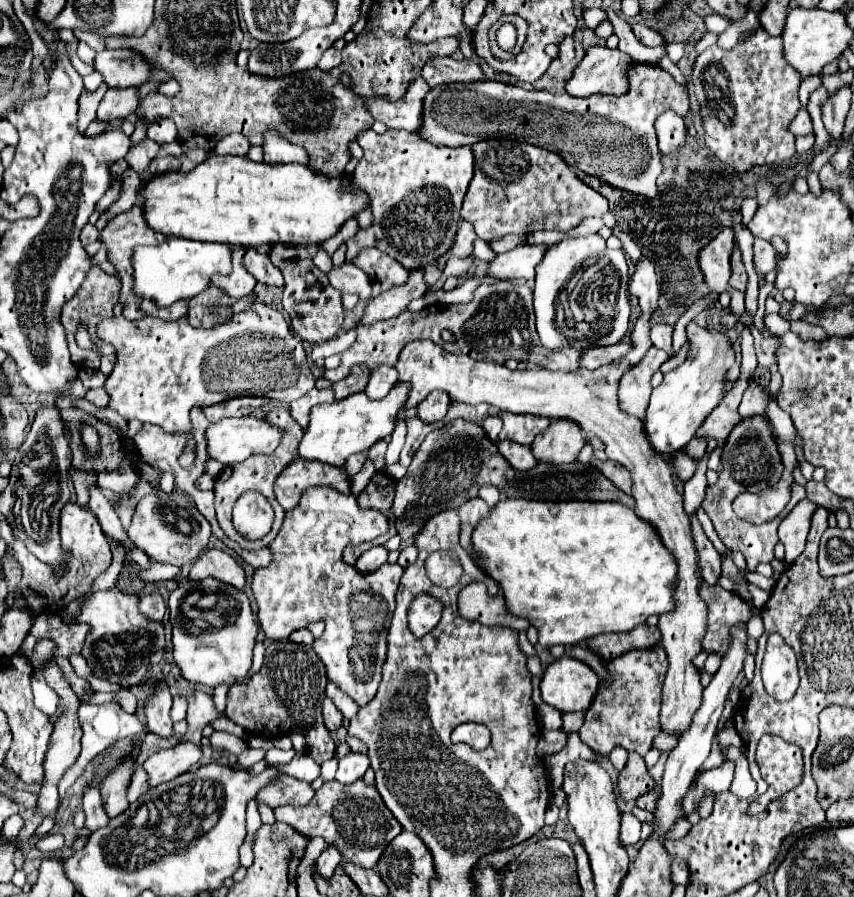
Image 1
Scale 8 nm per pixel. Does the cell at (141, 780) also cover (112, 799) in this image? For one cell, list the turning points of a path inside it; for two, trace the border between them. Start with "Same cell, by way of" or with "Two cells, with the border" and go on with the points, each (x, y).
Two cells, with the border (130, 803), (127, 800), (126, 791), (128, 785), (130, 784), (130, 779), (132, 778), (132, 775), (135, 773)

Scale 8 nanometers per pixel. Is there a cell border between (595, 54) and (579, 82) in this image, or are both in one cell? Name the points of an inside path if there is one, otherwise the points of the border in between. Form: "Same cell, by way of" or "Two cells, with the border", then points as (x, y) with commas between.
Same cell, by way of (586, 68)

